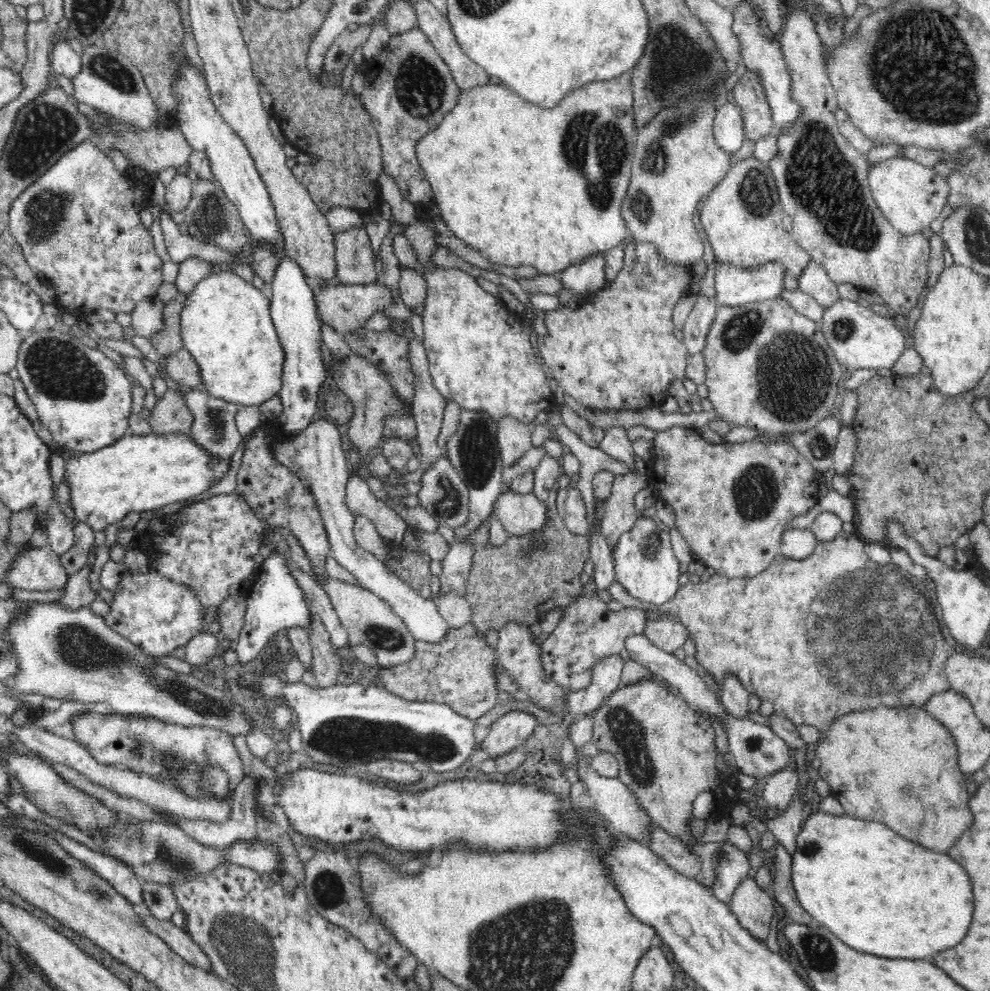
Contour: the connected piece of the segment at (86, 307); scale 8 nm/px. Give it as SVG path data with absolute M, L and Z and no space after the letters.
M86 140L60 156L9 208L10 234L21 246L28 264L42 272L47 284L55 288L55 306L67 317L98 308L107 308L115 314L131 314L139 300L156 297L163 282L162 260L139 215L140 210L147 208L151 194L145 193L136 180L124 175L114 167L110 155L102 152L92 140Z

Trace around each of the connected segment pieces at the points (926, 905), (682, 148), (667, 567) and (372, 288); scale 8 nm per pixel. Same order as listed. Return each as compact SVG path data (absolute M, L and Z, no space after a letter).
M819 810L812 816L805 818L802 823L800 832L797 834L797 847L791 857L792 886L800 906L810 914L815 924L826 926L841 941L844 940L844 943L858 952L882 956L887 959L922 960L922 958L932 958L938 950L946 950L946 948L956 946L964 938L968 924L972 920L972 884L970 884L970 878L964 872L964 868L960 868L960 864L956 864L950 856L922 848L922 846L898 836L894 830L890 830L888 826L884 826L880 822L866 822L866 820L852 817L846 812L841 816L836 816Z
M682 102L678 108L660 112L652 122L640 128L636 142L636 158L632 163L632 180L622 200L620 214L625 220L626 228L635 242L653 244L659 258L667 264L679 264L691 269L702 260L704 244L694 224L694 212L704 194L714 188L727 176L732 164L728 152L716 144L713 135L715 110L708 108L708 102Z
M640 516L633 528L620 536L620 540L616 543L616 548L611 550L611 552L616 580L626 589L626 592L630 596L636 598L636 600L640 600L640 602L654 604L657 608L666 604L666 602L669 602L676 596L676 592L680 588L678 579L684 577L681 574L684 569L673 554L669 532L659 530L652 519Z
M307 277L307 285L312 289L319 320L330 326L338 334L362 330L375 312L383 313L391 303L391 294L383 282L366 285L322 284L320 280Z

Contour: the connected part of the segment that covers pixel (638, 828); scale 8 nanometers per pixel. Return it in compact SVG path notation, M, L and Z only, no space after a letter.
M580 749L577 750L578 766L576 766L578 778L583 782L588 794L598 807L597 812L606 822L606 828L614 833L622 833L630 839L649 844L651 839L651 826L654 824L651 816L638 805L632 790L619 778L606 778L600 776L589 764L590 759L585 758Z

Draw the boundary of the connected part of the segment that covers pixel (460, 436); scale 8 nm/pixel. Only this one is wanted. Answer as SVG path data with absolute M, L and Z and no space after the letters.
M461 409L456 432L446 443L445 450L448 459L469 490L468 522L460 528L454 528L454 538L458 543L466 543L469 537L478 531L479 526L486 522L488 515L493 511L493 502L501 493L504 466L496 433L497 421L492 420L490 415L480 410Z

